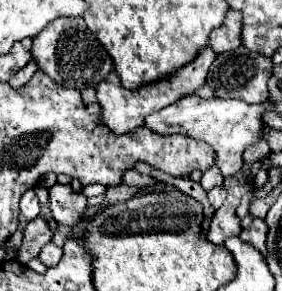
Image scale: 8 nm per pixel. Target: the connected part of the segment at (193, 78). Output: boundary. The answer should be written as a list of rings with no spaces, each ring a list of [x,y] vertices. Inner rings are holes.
[[[205,46],[189,64],[179,68],[175,74],[169,74],[169,76],[161,78],[159,82],[151,82],[137,90],[123,88],[119,82],[119,76],[115,72],[109,72],[105,76],[105,80],[101,80],[101,84],[95,88],[97,100],[103,110],[103,122],[111,128],[111,132],[119,132],[119,134],[125,134],[125,132],[131,132],[131,130],[143,126],[145,116],[149,116],[151,112],[157,112],[183,96],[191,96],[197,88],[201,88],[207,80],[207,72],[209,72],[209,66],[213,64],[213,60],[215,60],[215,52],[209,46]]]

